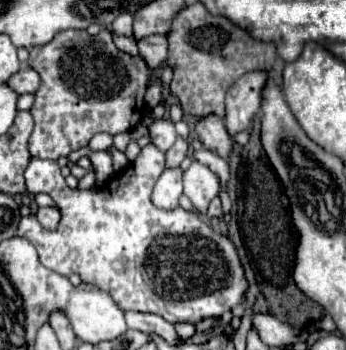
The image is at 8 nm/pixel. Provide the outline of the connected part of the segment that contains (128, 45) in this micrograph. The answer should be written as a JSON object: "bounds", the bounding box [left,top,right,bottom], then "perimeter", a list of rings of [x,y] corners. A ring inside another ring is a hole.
{"bounds":[114,37,140,55],"perimeter":[[[114,37],[114,43],[116,43],[116,47],[118,47],[120,51],[126,51],[128,55],[140,55],[134,39],[128,39],[128,37]]]}

